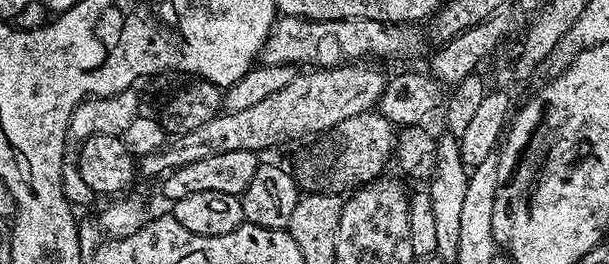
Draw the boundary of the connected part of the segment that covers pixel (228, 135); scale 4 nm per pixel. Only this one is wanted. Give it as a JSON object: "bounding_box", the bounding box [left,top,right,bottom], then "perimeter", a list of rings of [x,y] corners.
{"bounding_box":[139,61,386,180],"perimeter":[[[348,61],[338,67],[297,73],[290,85],[266,97],[258,105],[238,112],[225,110],[193,132],[177,135],[165,142],[162,150],[139,156],[139,174],[141,171],[146,178],[159,180],[171,171],[182,169],[182,165],[194,165],[194,161],[202,161],[218,153],[234,153],[238,149],[264,153],[267,147],[286,143],[290,139],[316,135],[319,131],[331,132],[342,121],[358,117],[377,106],[383,95],[386,75],[371,65],[376,66],[368,61]]]}

